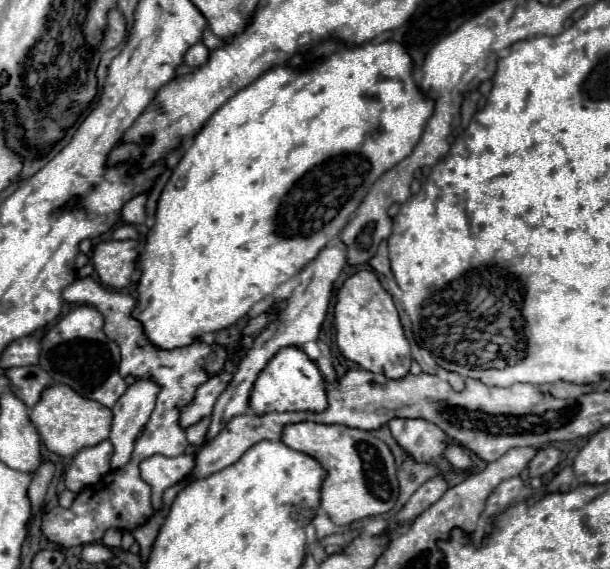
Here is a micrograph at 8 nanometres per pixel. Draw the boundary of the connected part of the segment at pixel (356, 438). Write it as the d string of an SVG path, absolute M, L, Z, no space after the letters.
M300 421L284 425L282 443L290 449L314 457L328 473L320 491L320 507L336 525L348 525L370 515L386 513L394 507L398 499L394 457L388 445L368 431L352 429L346 425Z

